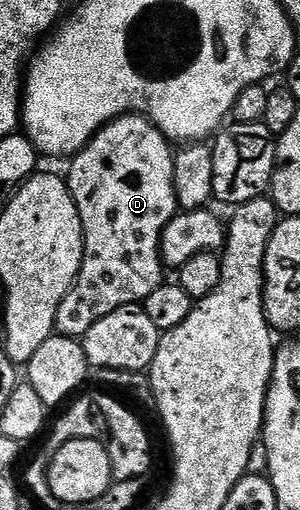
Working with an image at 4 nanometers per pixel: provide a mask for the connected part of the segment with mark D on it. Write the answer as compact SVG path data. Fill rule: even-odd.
M130 114L121 116L117 120L112 120L106 124L89 140L87 147L72 157L73 164L67 171L67 183L71 194L75 198L75 206L81 215L83 222L83 234L85 235L85 253L83 254L83 262L81 269L77 275L77 280L73 283L73 288L67 294L67 298L63 298L63 302L57 311L56 331L63 336L72 336L74 338L83 338L87 334L87 330L91 330L91 326L95 326L95 322L99 322L99 318L107 318L107 314L111 314L115 310L119 310L128 304L140 305L148 296L155 294L155 290L166 279L166 265L161 258L161 235L167 226L167 222L171 222L171 218L176 216L179 211L177 203L177 195L175 194L175 178L173 177L173 158L175 152L171 147L171 142L166 138L160 130L158 130L149 119L145 116Z

